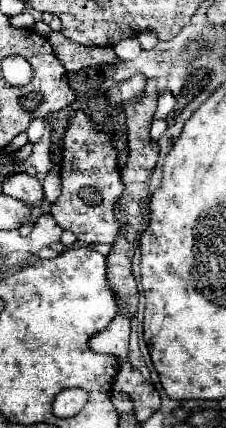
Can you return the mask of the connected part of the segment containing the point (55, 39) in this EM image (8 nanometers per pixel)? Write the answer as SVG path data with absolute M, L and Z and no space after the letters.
M51 32L49 42L53 46L53 52L57 60L65 66L67 72L81 72L87 68L101 68L101 66L111 66L119 64L121 60L115 56L113 46L105 48L87 48L81 44L75 44L67 40L61 32Z

